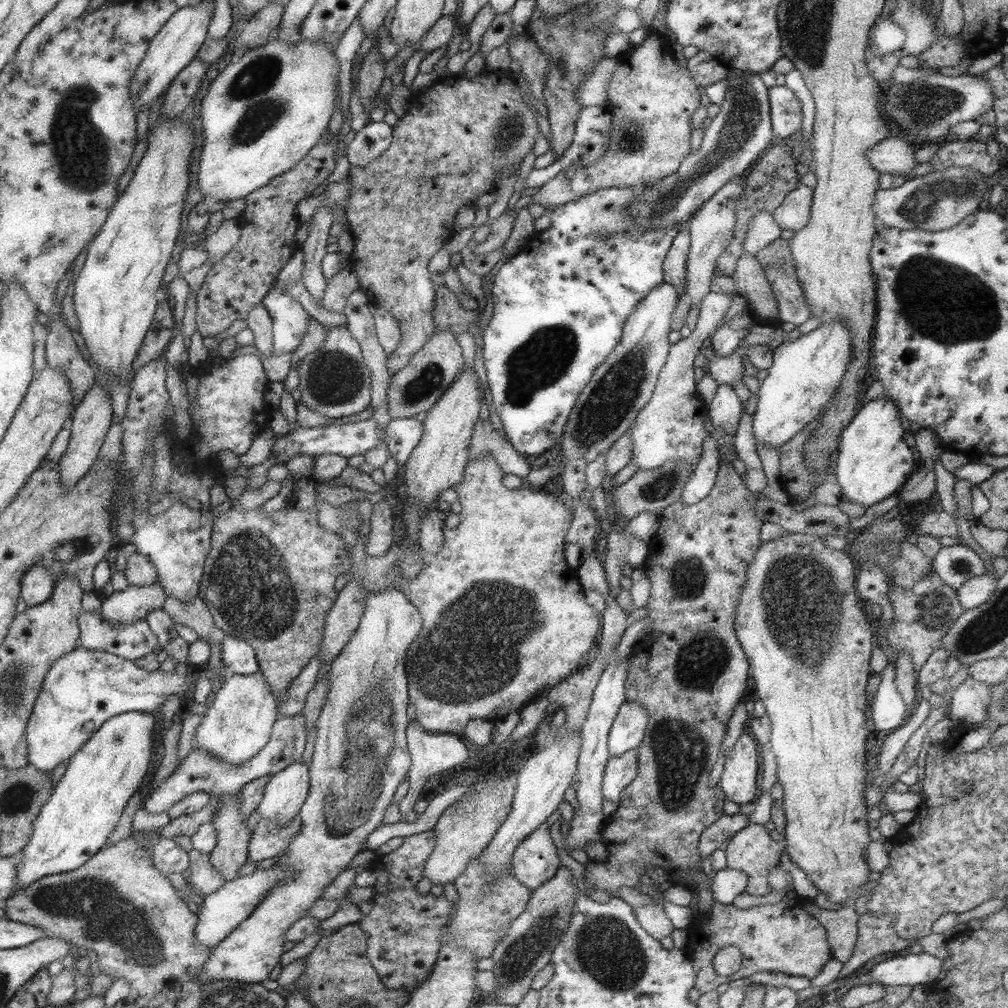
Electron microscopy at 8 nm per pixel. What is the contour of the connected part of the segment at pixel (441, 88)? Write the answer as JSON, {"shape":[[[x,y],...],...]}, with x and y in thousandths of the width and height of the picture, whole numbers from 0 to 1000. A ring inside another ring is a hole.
{"shape":[[[485,68],[475,71],[469,78],[462,79],[457,77],[455,73],[443,73],[441,77],[436,77],[426,86],[423,86],[416,91],[412,91],[406,99],[405,109],[399,115],[395,116],[392,123],[389,125],[389,138],[386,146],[382,148],[376,155],[372,156],[370,161],[362,164],[362,166],[346,166],[346,193],[344,193],[344,202],[341,212],[345,220],[345,228],[350,235],[349,249],[347,253],[347,266],[353,272],[355,282],[360,287],[366,301],[381,307],[385,312],[388,312],[395,320],[397,328],[397,339],[392,345],[392,348],[383,354],[384,369],[392,371],[398,367],[404,359],[412,352],[414,347],[417,347],[424,337],[428,336],[431,331],[429,305],[432,293],[432,285],[427,278],[427,272],[424,269],[424,260],[426,256],[432,252],[442,238],[451,231],[449,223],[453,209],[461,203],[461,201],[470,200],[474,194],[481,190],[489,190],[493,180],[512,168],[515,165],[519,156],[530,145],[531,138],[535,134],[535,128],[531,113],[527,111],[525,105],[515,93],[513,93],[513,85],[511,85],[510,77],[505,70],[487,70]]]}

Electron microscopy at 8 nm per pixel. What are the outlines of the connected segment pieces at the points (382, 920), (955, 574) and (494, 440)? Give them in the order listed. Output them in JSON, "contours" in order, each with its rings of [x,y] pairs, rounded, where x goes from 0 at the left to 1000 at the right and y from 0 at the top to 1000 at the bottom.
{"contours":[[[[429,823],[400,830],[394,842],[372,849],[366,862],[372,868],[369,899],[356,912],[355,919],[364,929],[363,948],[378,971],[378,975],[390,982],[407,985],[413,974],[420,974],[434,952],[436,922],[443,917],[448,896],[439,888],[416,888],[412,877],[420,871],[420,858],[430,843],[433,830]]],[[[949,539],[932,545],[924,558],[926,566],[936,579],[944,584],[949,585],[961,572],[979,568],[975,556],[961,543]]],[[[473,416],[467,428],[464,454],[473,456],[481,450],[489,452],[489,456],[493,458],[499,471],[507,470],[515,474],[522,474],[525,468],[522,452],[518,452],[511,446],[500,429],[487,425],[484,416]]]]}

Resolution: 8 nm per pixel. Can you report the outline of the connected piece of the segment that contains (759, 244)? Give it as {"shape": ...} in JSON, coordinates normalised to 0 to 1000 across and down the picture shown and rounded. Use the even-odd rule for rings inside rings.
{"shape":[[[753,209],[749,215],[745,215],[739,239],[737,239],[736,252],[748,254],[760,242],[774,234],[775,226],[767,218],[763,209]]]}

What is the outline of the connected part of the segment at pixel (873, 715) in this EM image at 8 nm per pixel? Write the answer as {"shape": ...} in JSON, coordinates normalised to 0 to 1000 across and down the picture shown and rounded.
{"shape":[[[880,657],[873,677],[861,699],[861,717],[865,726],[877,729],[898,716],[898,697],[888,683],[888,661]]]}

